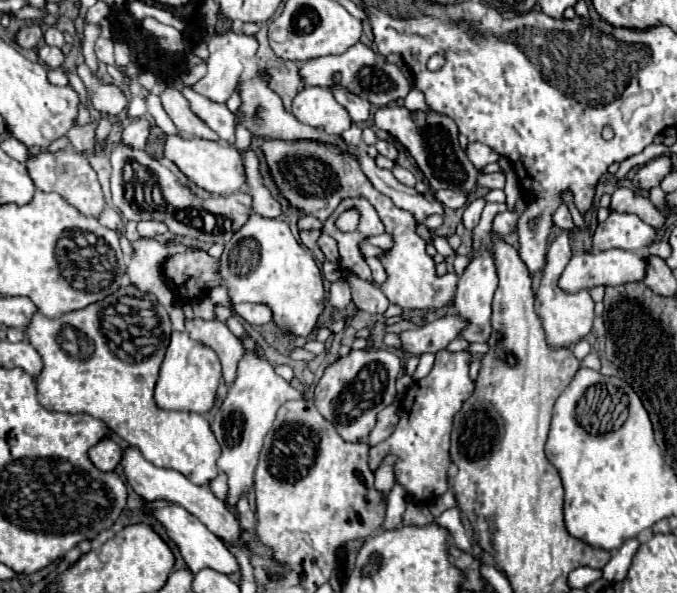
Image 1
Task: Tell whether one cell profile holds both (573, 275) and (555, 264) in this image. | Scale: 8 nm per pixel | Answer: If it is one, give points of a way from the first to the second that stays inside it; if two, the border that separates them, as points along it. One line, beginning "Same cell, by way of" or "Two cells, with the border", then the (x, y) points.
Two cells, with the border (574, 255), (570, 262), (568, 262), (564, 272), (562, 272), (558, 284), (562, 290), (570, 294), (575, 294), (583, 289), (589, 289)

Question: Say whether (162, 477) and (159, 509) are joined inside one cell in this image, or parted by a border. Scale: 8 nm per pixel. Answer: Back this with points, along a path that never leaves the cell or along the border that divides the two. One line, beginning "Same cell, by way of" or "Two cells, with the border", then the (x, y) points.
Two cells, with the border (145, 501), (162, 499), (183, 506), (223, 541)

